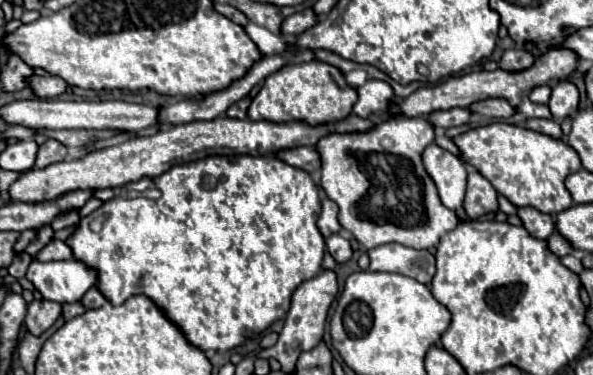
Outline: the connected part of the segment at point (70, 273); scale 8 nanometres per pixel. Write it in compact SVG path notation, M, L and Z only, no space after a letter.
M78 259L48 263L32 261L26 271L26 279L34 283L44 299L56 303L76 303L92 285L96 285L98 273Z

